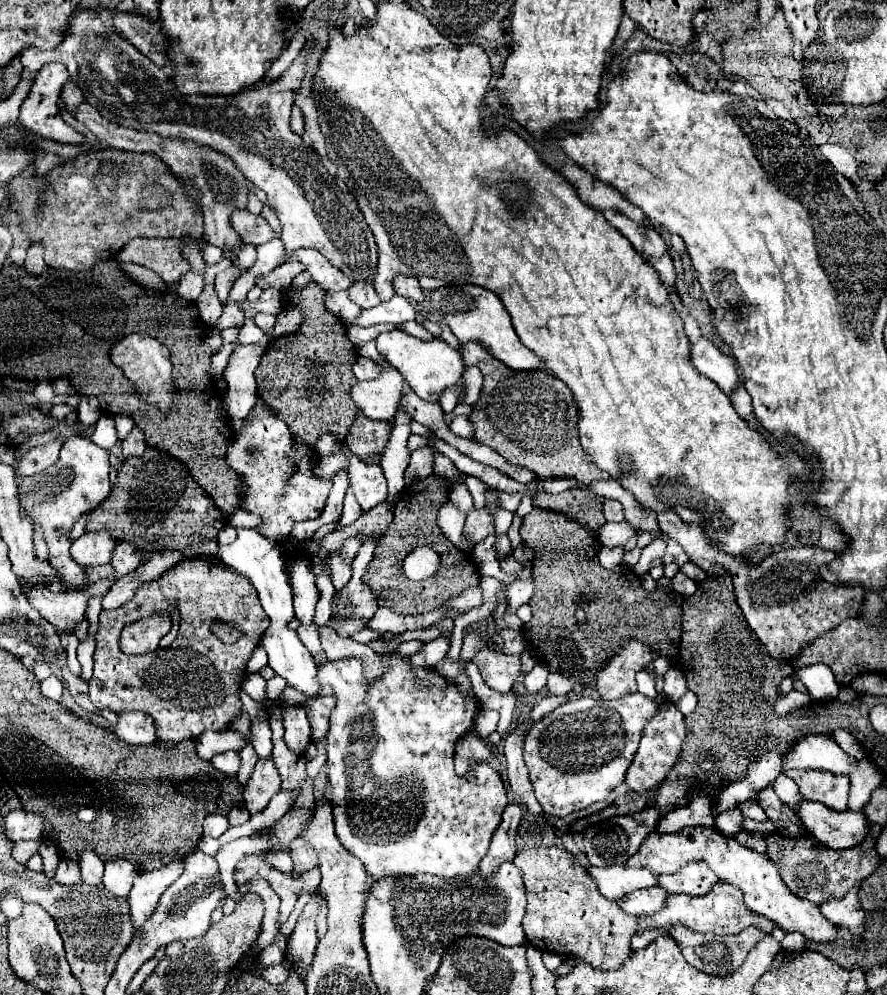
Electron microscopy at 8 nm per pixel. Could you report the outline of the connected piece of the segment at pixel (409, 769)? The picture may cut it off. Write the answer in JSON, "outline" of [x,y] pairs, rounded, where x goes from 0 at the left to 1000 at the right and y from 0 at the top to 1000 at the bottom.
{"outline":[[[441,656],[436,668],[439,672],[423,684],[411,684],[409,662],[405,660],[369,664],[360,670],[360,684],[373,688],[380,701],[369,741],[380,841],[409,865],[421,883],[434,877],[486,877],[506,883],[531,879],[549,859],[554,839],[574,807],[565,779],[549,767],[549,775],[536,773],[522,781],[511,773],[513,747],[533,731],[533,723],[542,713],[540,703],[522,698],[515,688],[486,670],[466,670],[463,660]]]}

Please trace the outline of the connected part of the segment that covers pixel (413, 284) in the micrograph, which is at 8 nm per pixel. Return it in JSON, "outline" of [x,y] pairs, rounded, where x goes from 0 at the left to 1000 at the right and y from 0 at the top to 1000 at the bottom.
{"outline":[[[445,278],[445,294],[457,301],[468,301],[470,307],[475,307],[479,301],[470,278]]]}

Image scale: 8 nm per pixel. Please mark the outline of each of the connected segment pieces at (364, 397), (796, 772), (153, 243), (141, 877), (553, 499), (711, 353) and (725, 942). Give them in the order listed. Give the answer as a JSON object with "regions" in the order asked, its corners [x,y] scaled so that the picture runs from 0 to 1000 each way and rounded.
{"regions":[[[[410,345],[402,351],[406,358],[416,359],[431,366],[432,373],[422,382],[402,383],[396,390],[396,399],[416,421],[441,423],[452,401],[457,382],[425,353],[424,346]]],[[[891,773],[890,781],[899,787],[905,801],[912,805],[923,805],[941,815],[955,813],[957,803],[957,781],[937,779],[928,774]]],[[[150,240],[132,254],[132,262],[168,268],[186,284],[202,282],[215,270],[206,258],[204,240]]],[[[193,865],[191,869],[157,877],[152,881],[150,893],[145,897],[145,910],[148,910],[148,922],[152,928],[152,938],[157,938],[159,930],[168,924],[172,914],[177,912],[179,899],[183,899],[186,893],[198,885],[207,875],[206,865]]],[[[644,491],[635,495],[603,495],[601,497],[601,508],[610,512],[621,512],[628,516],[637,516],[653,524],[655,528],[664,530],[666,534],[675,534],[682,528],[680,520],[680,499],[666,497],[664,493],[657,491]]],[[[790,341],[788,345],[779,347],[779,361],[784,371],[797,381],[806,383],[822,399],[838,385],[838,377],[831,373],[829,363],[813,355],[799,341]]],[[[761,930],[761,934],[754,934],[754,940],[766,948],[772,966],[797,980],[824,980],[835,970],[835,966],[840,966],[842,958],[851,952],[851,948],[862,942],[853,934],[840,934],[833,940],[811,942],[804,938],[779,938],[777,934],[770,934],[770,930]]]]}

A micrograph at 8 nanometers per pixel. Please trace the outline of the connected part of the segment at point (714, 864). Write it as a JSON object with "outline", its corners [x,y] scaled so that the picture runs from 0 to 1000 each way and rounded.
{"outline":[[[770,831],[763,837],[736,835],[729,841],[729,845],[725,845],[725,851],[720,851],[720,855],[707,865],[707,869],[729,871],[741,879],[747,879],[747,877],[763,877],[770,869],[779,865],[795,865],[813,885],[820,885],[822,889],[838,895],[840,910],[847,916],[874,926],[883,936],[901,936],[910,944],[923,948],[941,944],[944,932],[923,918],[923,912],[919,908],[894,899],[878,881],[874,869],[862,859],[833,849],[826,841],[813,839],[806,831]]]}

